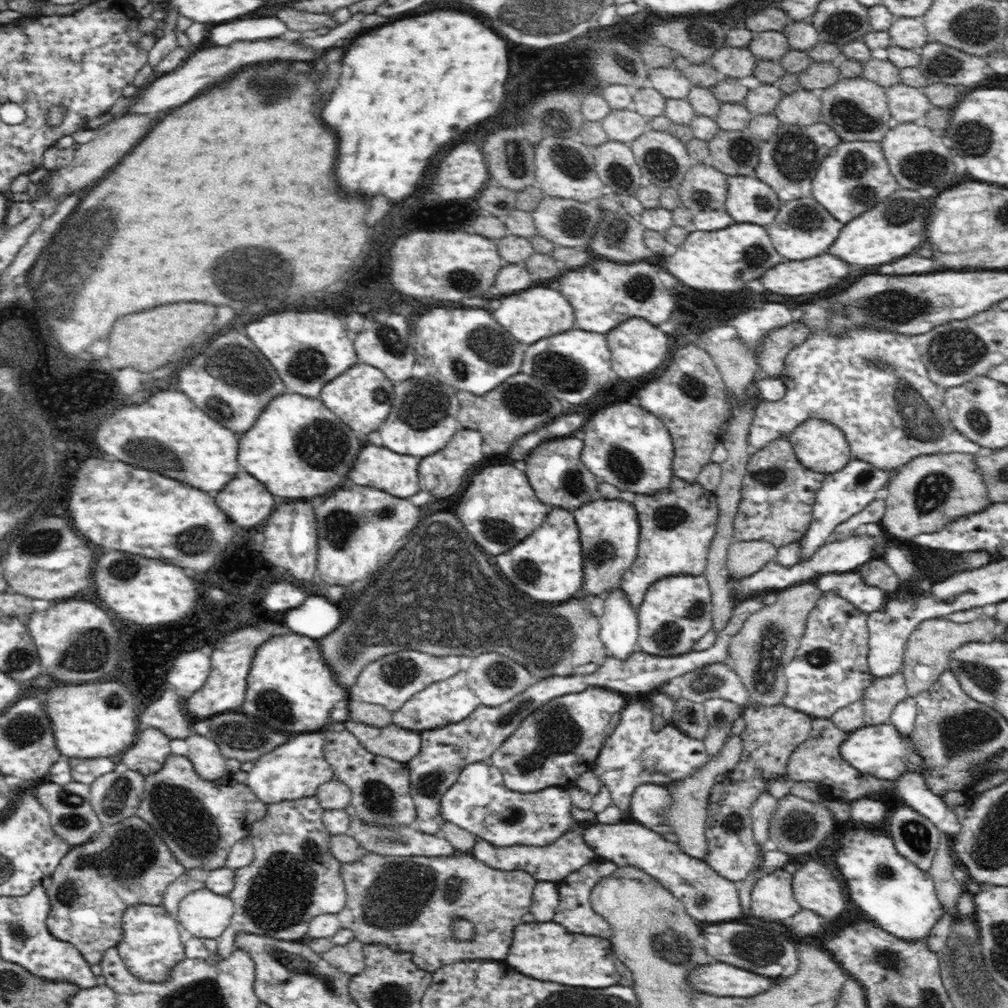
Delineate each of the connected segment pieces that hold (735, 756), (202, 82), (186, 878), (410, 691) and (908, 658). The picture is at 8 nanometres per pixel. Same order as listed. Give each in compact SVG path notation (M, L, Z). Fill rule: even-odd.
M733 735L720 748L720 752L716 754L717 756L710 758L705 766L694 770L694 773L690 774L690 777L682 778L682 781L673 781L669 785L664 786L668 793L670 793L672 802L666 808L662 808L662 812L658 814L658 819L660 819L660 824L669 826L672 833L676 834L676 843L680 845L680 849L684 853L699 858L700 860L706 856L708 843L706 843L706 837L704 837L704 830L707 820L710 788L714 786L718 774L725 775L728 771L736 767L736 764L741 760L741 754L742 741L738 735Z
M268 39L264 42L236 42L228 46L201 46L193 52L198 52L194 56L190 56L184 64L177 70L170 73L164 73L161 77L152 81L137 93L137 101L127 107L129 114L154 114L154 112L168 111L170 108L181 106L198 94L202 90L214 86L216 82L224 80L226 76L234 74L240 68L250 67L250 64L270 63L270 60L288 60L293 63L297 60L311 62L321 56L321 51L311 47L303 47L295 40Z
M186 869L181 876L170 882L166 888L163 900L165 910L174 916L177 916L178 904L187 894L205 886L205 880L208 876L206 869Z
M398 650L365 665L356 680L353 694L364 702L380 704L390 711L398 710L413 694L426 689L426 686L434 682L446 681L446 678L460 671L460 658L438 658L418 650Z
M978 612L971 622L958 624L946 618L926 620L907 638L901 671L905 678L906 688L910 697L928 690L949 666L949 655L966 642L1003 641L1003 631L999 627L996 616L987 616Z

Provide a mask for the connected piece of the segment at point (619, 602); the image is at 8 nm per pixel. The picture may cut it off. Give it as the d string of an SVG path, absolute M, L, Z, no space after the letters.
M620 585L604 599L599 617L600 640L615 658L629 658L637 646L638 618Z

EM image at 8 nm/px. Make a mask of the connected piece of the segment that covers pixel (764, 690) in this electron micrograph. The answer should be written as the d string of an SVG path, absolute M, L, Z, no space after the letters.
M813 580L798 582L788 588L775 590L770 594L765 606L761 610L751 615L737 634L730 638L730 645L726 657L722 662L730 665L735 673L747 688L751 703L764 706L774 706L782 703L787 690L787 680L784 664L789 656L796 654L801 636L806 631L806 624L811 610L816 606L818 599L822 597L822 592Z

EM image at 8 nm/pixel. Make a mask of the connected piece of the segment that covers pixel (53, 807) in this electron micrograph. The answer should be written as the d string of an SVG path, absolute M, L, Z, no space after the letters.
M44 780L44 782L48 782L48 784L38 786L38 788L36 788L36 796L38 796L40 804L48 811L51 825L56 831L56 834L61 836L66 842L69 842L71 846L78 846L78 844L84 844L84 842L88 842L88 840L92 839L93 836L101 830L104 824L99 821L96 811L89 803L89 785L74 780L66 782L66 784L58 784L47 780Z

